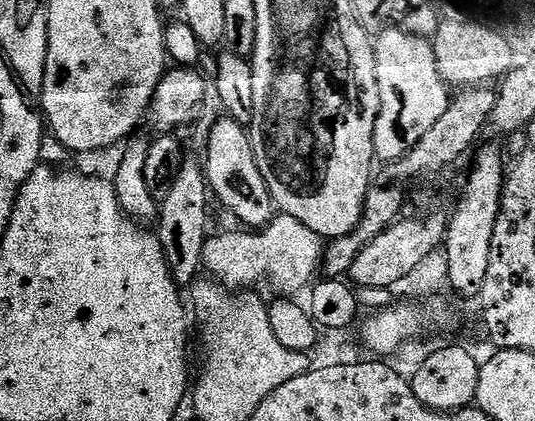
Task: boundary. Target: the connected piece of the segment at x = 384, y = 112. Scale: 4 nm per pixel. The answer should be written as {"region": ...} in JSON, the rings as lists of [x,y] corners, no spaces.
{"region":[[[388,26],[374,37],[375,61],[377,62],[377,90],[381,94],[381,106],[377,126],[373,134],[373,146],[375,155],[380,161],[394,162],[402,156],[414,150],[417,142],[429,134],[429,130],[445,114],[445,110],[451,105],[453,96],[449,91],[449,85],[439,73],[437,58],[435,57],[435,45],[430,39],[415,36],[401,27]]]}

